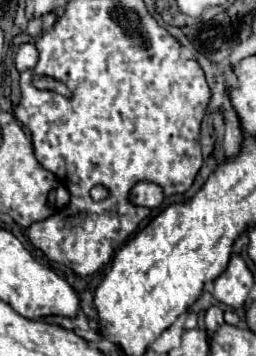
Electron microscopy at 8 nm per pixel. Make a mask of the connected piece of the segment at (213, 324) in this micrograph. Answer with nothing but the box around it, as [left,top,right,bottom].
[205,307,225,331]

